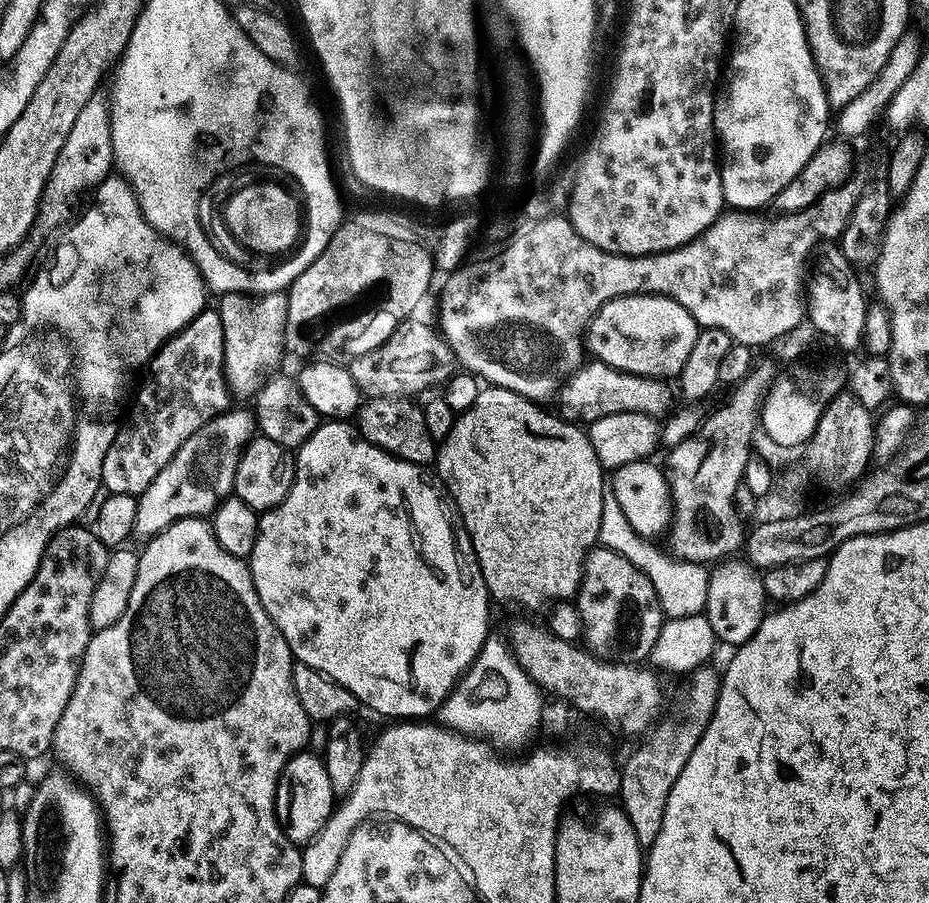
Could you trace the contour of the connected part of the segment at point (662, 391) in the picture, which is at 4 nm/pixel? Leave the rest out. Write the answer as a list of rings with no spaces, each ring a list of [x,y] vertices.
[[[597,358],[592,362],[573,374],[568,392],[569,398],[580,407],[581,421],[601,420],[604,416],[619,412],[636,412],[638,415],[664,418],[673,411],[672,388],[667,379],[623,372]]]

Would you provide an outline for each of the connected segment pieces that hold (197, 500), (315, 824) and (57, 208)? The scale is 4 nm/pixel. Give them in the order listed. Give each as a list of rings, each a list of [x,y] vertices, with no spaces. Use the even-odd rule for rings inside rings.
[[[229,410],[220,413],[199,427],[179,447],[174,458],[159,472],[154,482],[137,499],[135,533],[138,536],[139,534],[144,536],[143,538],[151,538],[161,530],[168,528],[176,520],[200,518],[214,512],[217,505],[233,493],[238,462],[242,458],[244,447],[248,445],[256,431],[256,421],[251,411]]]
[[[308,750],[291,756],[276,787],[276,817],[288,841],[297,846],[310,843],[320,833],[322,826],[326,826],[333,811],[334,797],[323,759],[319,755],[311,756]]]
[[[92,96],[86,102],[86,106],[78,110],[78,118],[74,118],[74,127],[70,129],[70,134],[66,134],[66,142],[62,142],[58,158],[54,158],[54,170],[50,170],[44,187],[38,215],[38,228],[42,231],[52,232],[59,224],[67,225],[68,216],[75,208],[79,196],[83,192],[91,193],[98,189],[100,183],[113,171],[108,105],[109,103],[102,98],[94,102]]]

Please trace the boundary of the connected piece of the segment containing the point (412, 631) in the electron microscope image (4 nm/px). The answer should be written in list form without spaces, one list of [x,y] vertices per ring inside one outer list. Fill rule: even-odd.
[[[332,418],[327,422],[321,423],[320,427],[314,430],[314,434],[310,434],[310,438],[306,438],[306,442],[295,449],[294,459],[296,462],[296,477],[292,483],[292,489],[286,494],[286,498],[277,508],[269,508],[267,512],[261,512],[258,516],[256,526],[256,541],[254,542],[254,550],[250,557],[250,567],[252,569],[252,581],[256,587],[258,598],[262,602],[262,606],[266,610],[266,614],[270,614],[270,618],[274,622],[274,626],[278,626],[278,630],[282,634],[282,638],[286,638],[286,642],[290,646],[293,657],[299,663],[310,666],[314,670],[318,670],[324,676],[330,677],[334,682],[338,682],[342,686],[346,686],[346,690],[350,690],[350,694],[354,694],[357,701],[361,705],[364,704],[368,708],[373,708],[380,716],[398,716],[394,718],[426,718],[430,712],[435,713],[443,704],[445,697],[456,685],[456,681],[463,675],[465,669],[472,664],[476,655],[482,650],[485,640],[489,639],[488,632],[488,604],[490,605],[490,597],[488,587],[482,578],[482,570],[476,561],[476,555],[472,549],[472,543],[468,537],[468,531],[464,529],[463,522],[460,521],[460,514],[456,510],[456,505],[452,503],[447,488],[440,481],[435,471],[429,470],[422,464],[411,464],[409,460],[399,460],[397,456],[390,455],[386,450],[382,450],[376,444],[364,439],[355,427],[352,428],[351,423],[345,422],[340,418]]]

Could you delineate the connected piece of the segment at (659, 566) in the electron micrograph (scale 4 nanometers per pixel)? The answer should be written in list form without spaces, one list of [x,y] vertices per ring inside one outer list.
[[[608,472],[604,474],[602,482],[602,517],[597,543],[622,554],[636,569],[642,570],[650,578],[659,596],[660,608],[669,619],[701,615],[705,611],[708,605],[709,569],[705,565],[677,560],[666,552],[664,554],[654,544],[655,541],[638,535],[622,512],[622,506],[615,495],[612,475]]]

